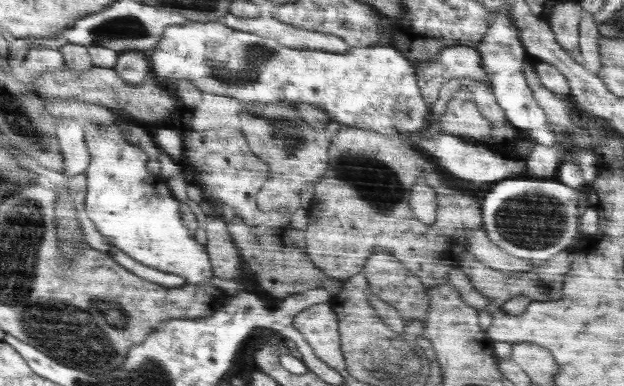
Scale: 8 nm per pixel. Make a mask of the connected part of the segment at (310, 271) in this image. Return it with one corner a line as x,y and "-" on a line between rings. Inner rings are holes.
229,207
222,208
222,211
224,213
222,217
227,222
235,244
241,249
244,261
247,261
248,265
251,265
251,269
255,271
256,280
264,292
270,293
276,299
284,299
314,288
326,288
330,297
340,293
344,281
328,278
324,272
320,272
314,266
314,262
310,260
310,255
292,244
290,237
286,236
285,226
273,227
268,234
254,236
250,234
250,229
245,221
241,217
233,215

